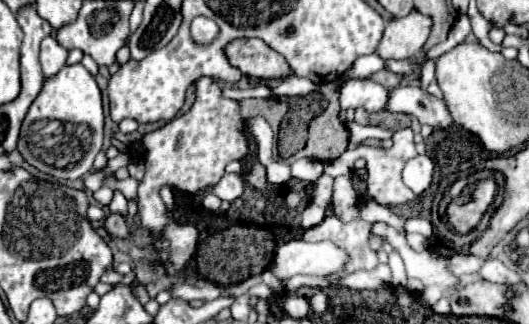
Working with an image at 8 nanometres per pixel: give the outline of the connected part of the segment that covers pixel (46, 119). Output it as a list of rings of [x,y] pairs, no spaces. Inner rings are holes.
[[[65,65],[53,79],[43,83],[21,127],[19,153],[23,159],[55,179],[79,179],[91,171],[95,155],[103,147],[103,101],[91,73],[81,65]]]

